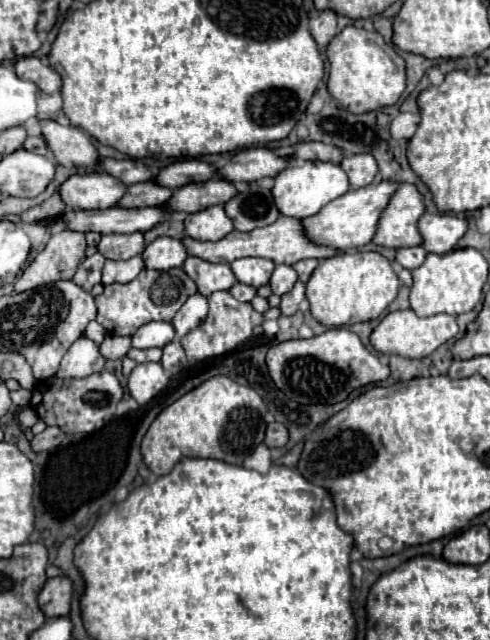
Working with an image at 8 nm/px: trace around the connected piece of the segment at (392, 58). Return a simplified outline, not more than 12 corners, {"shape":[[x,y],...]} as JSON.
{"shape":[[377,31],[327,45],[331,97],[361,115],[395,105],[405,61]]}

